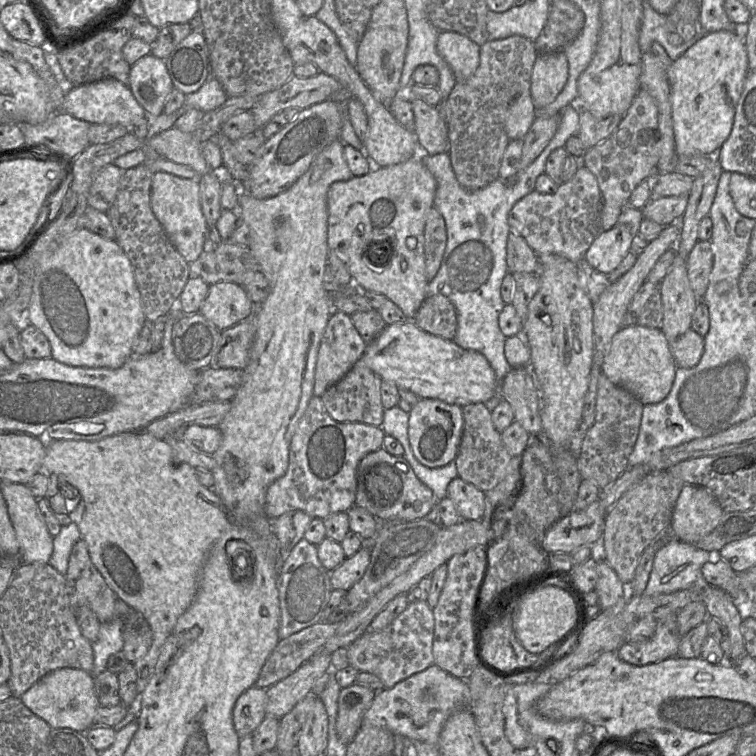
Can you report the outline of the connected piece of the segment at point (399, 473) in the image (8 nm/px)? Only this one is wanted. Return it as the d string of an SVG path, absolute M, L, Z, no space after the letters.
M383 447L366 454L356 471L355 505L366 509L378 520L412 521L424 518L434 507L432 490L415 475L404 456L394 456Z

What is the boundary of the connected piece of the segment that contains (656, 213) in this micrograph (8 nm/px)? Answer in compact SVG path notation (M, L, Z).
M688 196L650 198L641 209L643 218L668 226L682 218Z

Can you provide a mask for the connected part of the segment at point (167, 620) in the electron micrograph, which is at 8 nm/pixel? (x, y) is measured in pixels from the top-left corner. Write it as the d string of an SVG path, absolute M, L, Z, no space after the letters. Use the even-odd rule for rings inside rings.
M143 430L119 433L96 441L47 441L43 471L48 474L63 475L70 484L77 488L81 495L81 500L76 509L70 513L70 517L71 520L78 525L81 532L81 538L84 539L88 545L89 555L93 564L118 597L133 609L141 612L151 626L152 643L147 653L142 658L132 663L137 672L136 690L137 694L140 695L154 673L162 646L172 633L179 617L190 607L196 597L201 570L211 547L224 537L231 526L231 520L228 513L219 496L211 488L207 488L199 482L194 467L190 466L188 463L175 462L171 446L166 443L166 441L158 439Z

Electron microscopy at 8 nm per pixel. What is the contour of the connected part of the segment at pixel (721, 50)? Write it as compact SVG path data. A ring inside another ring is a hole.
M743 31L707 32L666 70L677 156L715 156L731 133L736 106L749 75Z

